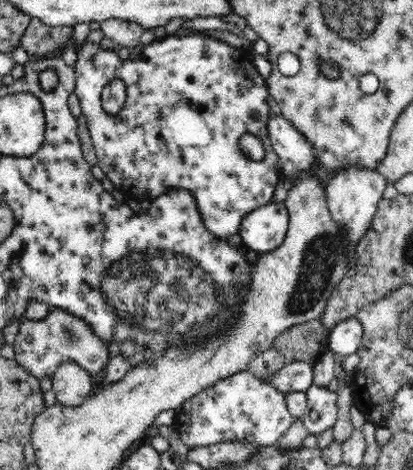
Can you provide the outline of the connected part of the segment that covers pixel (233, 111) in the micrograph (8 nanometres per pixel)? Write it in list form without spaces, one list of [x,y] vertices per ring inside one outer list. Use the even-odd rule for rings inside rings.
[[[190,33],[183,37],[166,34],[146,45],[136,59],[101,48],[101,44],[85,40],[80,46],[70,45],[77,53],[74,70],[74,93],[80,101],[91,135],[97,163],[112,181],[127,195],[148,198],[159,197],[172,186],[183,186],[197,198],[198,209],[206,228],[219,238],[235,235],[242,227],[242,219],[254,209],[272,202],[275,186],[281,179],[281,161],[271,146],[269,119],[271,113],[266,99],[269,86],[266,78],[251,60],[251,50],[231,47],[227,42]],[[121,79],[126,85],[126,101],[119,113],[107,114],[101,107],[101,90],[107,83]],[[251,133],[259,137],[265,156],[260,161],[251,160],[238,148],[238,140]]]

